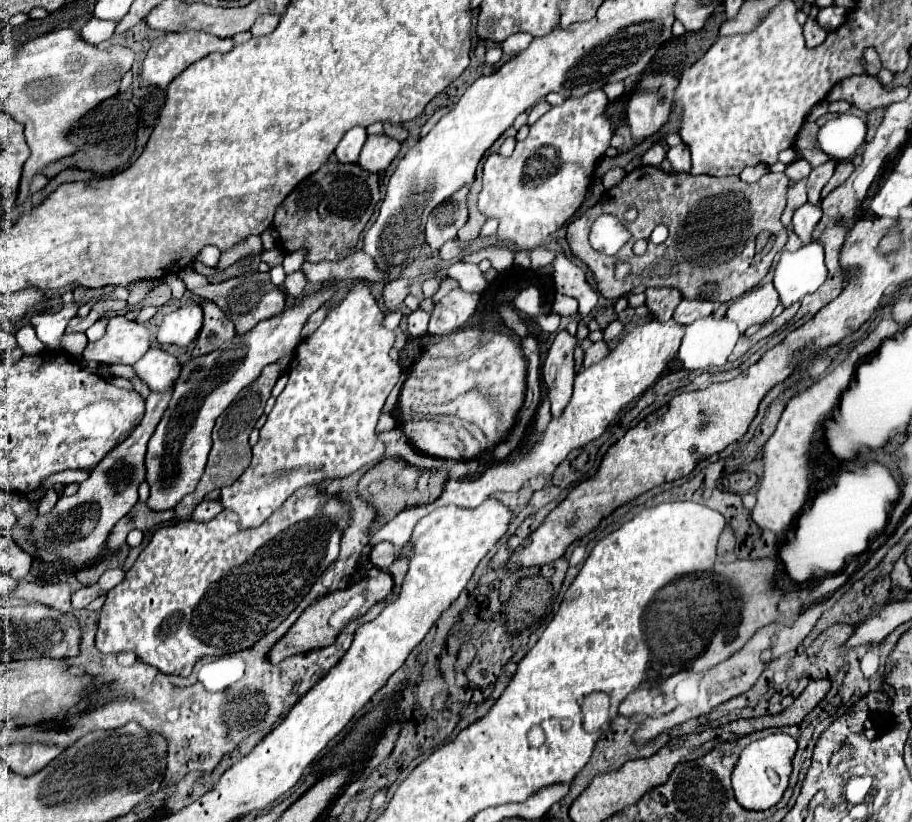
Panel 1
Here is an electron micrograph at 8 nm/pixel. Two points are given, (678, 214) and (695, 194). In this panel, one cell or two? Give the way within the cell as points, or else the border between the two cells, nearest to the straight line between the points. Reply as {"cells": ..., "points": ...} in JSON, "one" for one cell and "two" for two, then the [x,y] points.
{"cells":"one","points":[[685,202]]}

